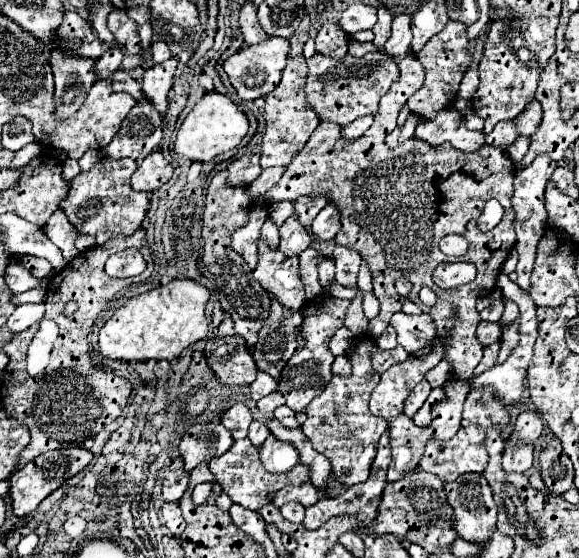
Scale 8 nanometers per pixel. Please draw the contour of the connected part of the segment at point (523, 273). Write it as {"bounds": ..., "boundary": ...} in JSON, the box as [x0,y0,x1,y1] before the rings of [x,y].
{"bounds":[513,155,557,291],"boundary":[[[539,155],[529,167],[525,167],[523,171],[515,173],[515,193],[513,193],[513,211],[515,211],[515,233],[517,233],[517,243],[515,249],[519,251],[519,263],[517,263],[517,285],[523,287],[525,291],[529,289],[531,281],[531,271],[533,271],[533,263],[535,263],[535,253],[537,253],[537,243],[545,233],[547,227],[547,211],[545,211],[545,203],[543,203],[543,193],[545,193],[545,185],[551,179],[553,169],[557,167],[557,163],[553,159],[549,159],[547,155]]]}

